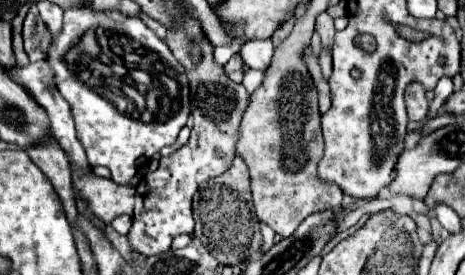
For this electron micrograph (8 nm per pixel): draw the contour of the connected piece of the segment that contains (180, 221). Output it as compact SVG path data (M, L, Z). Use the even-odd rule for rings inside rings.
M194 18L184 20L184 28L166 28L164 42L176 56L176 60L186 68L190 82L190 112L194 116L192 136L186 146L172 152L170 156L160 158L158 170L146 174L142 184L136 188L136 208L134 208L134 224L128 234L132 250L144 256L162 254L170 248L170 242L178 234L192 234L194 218L192 212L193 196L198 186L208 180L220 176L232 164L236 156L236 130L240 126L240 118L250 102L250 96L242 84L232 82L224 66L214 62L214 46L202 32L202 26ZM188 30L188 32L186 32ZM188 34L194 34L196 42L204 46L204 62L200 66L192 66L188 62Z

